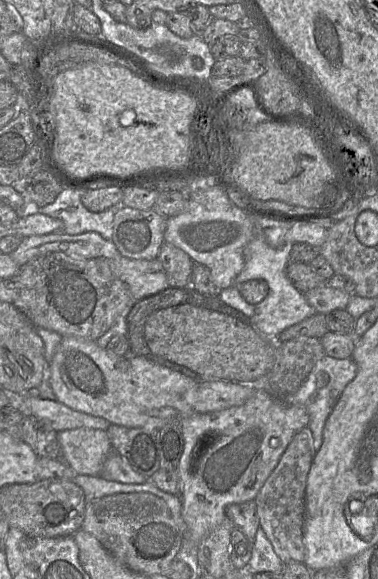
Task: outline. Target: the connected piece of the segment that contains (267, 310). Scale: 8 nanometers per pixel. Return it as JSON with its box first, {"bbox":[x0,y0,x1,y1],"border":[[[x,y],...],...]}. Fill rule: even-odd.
{"bbox":[219,233,317,338],"border":[[[257,233],[243,250],[244,267],[235,278],[235,284],[222,289],[219,294],[225,304],[241,312],[245,319],[267,338],[275,337],[284,329],[317,313],[315,308],[307,302],[304,293],[294,287],[286,275],[286,267],[290,263],[289,245],[291,244],[273,248],[266,243],[263,233]],[[255,278],[263,279],[268,283],[269,293],[261,302],[250,304],[243,298],[238,286],[235,285]]]}

